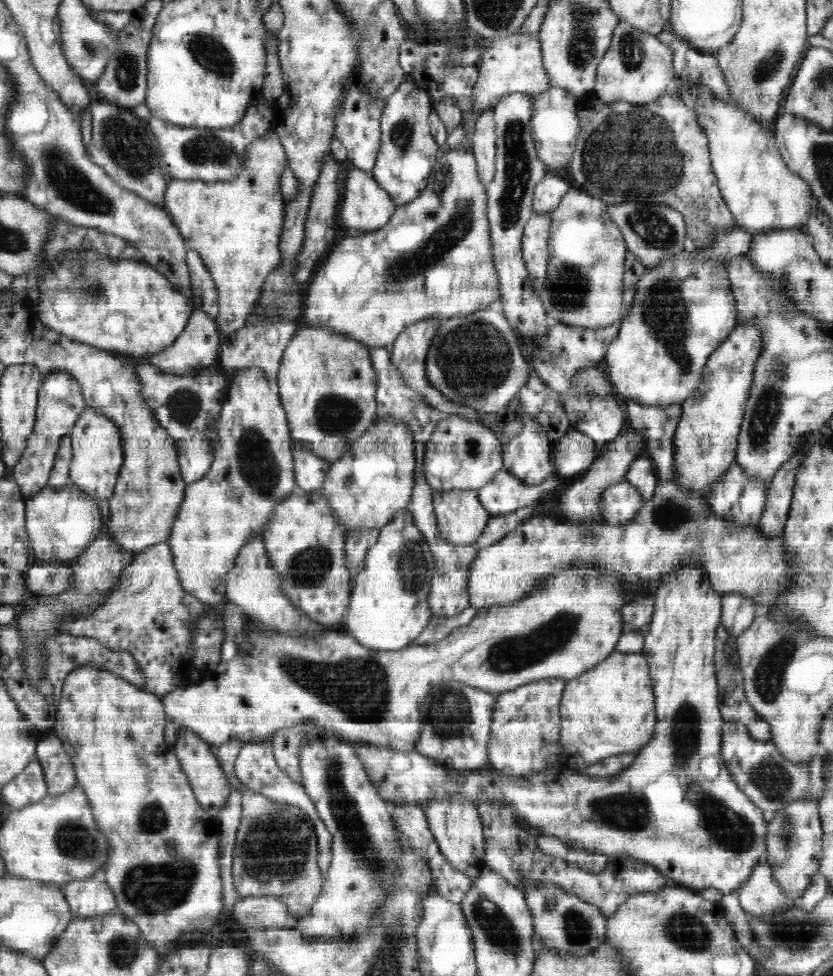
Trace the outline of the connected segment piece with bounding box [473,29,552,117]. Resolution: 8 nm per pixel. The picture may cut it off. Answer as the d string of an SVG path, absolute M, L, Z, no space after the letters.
M520 29L516 33L512 33L507 37L490 40L488 48L482 53L478 62L479 75L473 90L473 114L480 116L482 112L495 108L496 103L502 96L510 93L524 93L526 95L537 95L544 92L547 88L552 87L548 78L548 73L544 68L542 60L542 47L540 47L540 39L538 36L522 35L523 30Z

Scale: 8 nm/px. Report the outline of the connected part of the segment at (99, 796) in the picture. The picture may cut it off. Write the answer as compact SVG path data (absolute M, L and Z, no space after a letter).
M86 664L84 667L74 668L66 676L64 686L62 686L58 710L56 710L56 722L52 726L56 736L64 744L66 754L70 757L78 785L84 789L84 793L86 793L86 797L90 801L94 821L96 821L100 833L104 834L104 837L108 839L108 860L106 860L106 864L104 864L104 868L101 868L101 870L105 875L107 884L112 889L112 893L116 897L117 913L136 923L145 939L151 943L151 947L159 953L172 952L178 946L183 945L185 941L202 936L203 933L206 933L218 922L224 908L220 862L218 862L220 845L219 825L216 822L215 816L210 812L206 812L205 808L202 808L202 805L196 801L190 782L188 782L188 777L182 771L180 761L178 761L178 757L174 753L174 746L164 742L164 732L166 732L168 723L168 717L166 716L161 697L157 697L145 689L130 684L130 682L116 676L116 674L100 670L91 664Z

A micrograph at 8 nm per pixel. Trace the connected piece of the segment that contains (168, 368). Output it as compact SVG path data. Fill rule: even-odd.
M197 307L190 316L182 336L174 341L174 344L167 346L164 352L146 356L150 365L156 366L160 371L172 375L194 375L201 373L210 365L219 361L220 344L222 333L219 331L217 322L208 313L199 310Z

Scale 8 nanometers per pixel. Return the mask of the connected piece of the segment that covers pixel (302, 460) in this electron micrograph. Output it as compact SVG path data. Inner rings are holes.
M293 443L294 474L297 491L301 494L321 490L331 464L312 453L308 443Z

